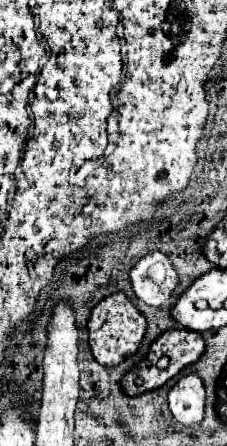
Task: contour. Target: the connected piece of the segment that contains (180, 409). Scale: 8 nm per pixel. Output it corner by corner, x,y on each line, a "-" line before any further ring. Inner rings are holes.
197,374
181,376
169,390
169,410
183,426
199,424
205,410
205,386

